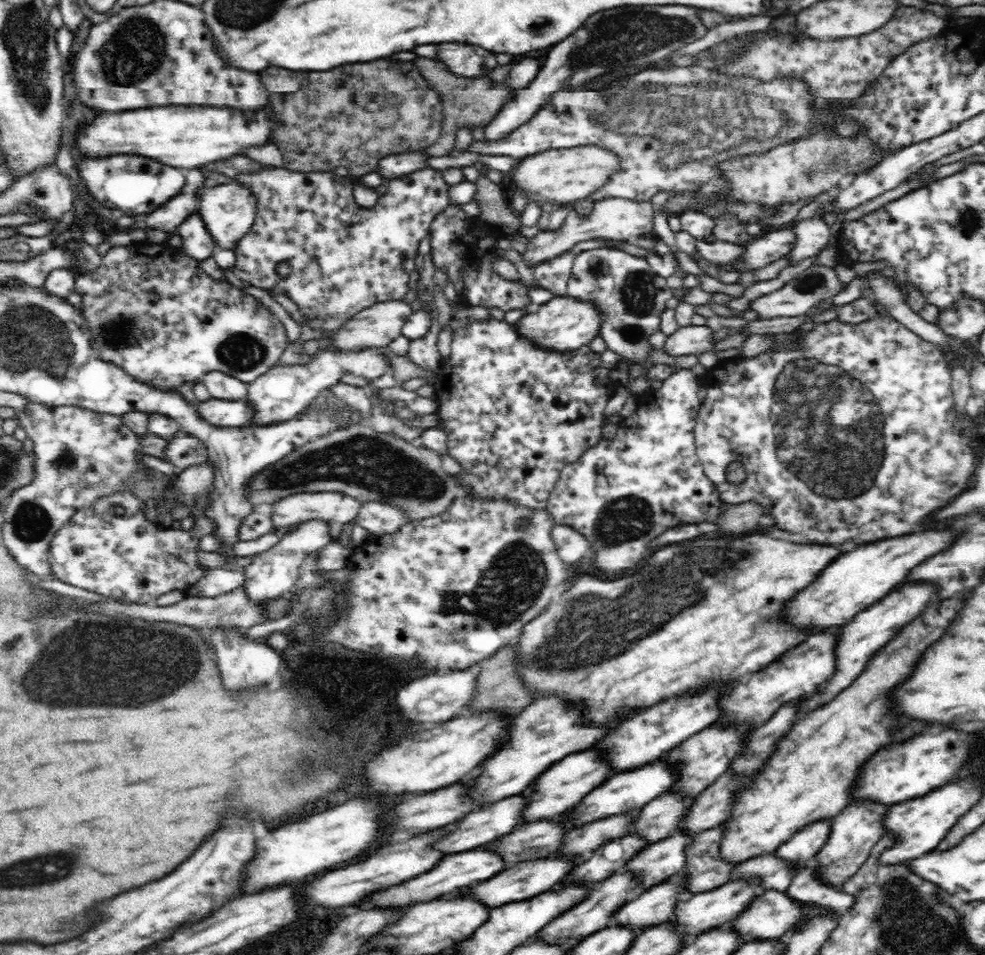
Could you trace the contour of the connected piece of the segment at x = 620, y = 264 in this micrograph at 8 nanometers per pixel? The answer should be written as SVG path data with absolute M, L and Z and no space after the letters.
M600 247L597 249L586 250L574 257L571 277L566 286L566 296L574 297L580 300L589 300L596 305L601 312L602 324L599 336L604 339L607 348L614 350L623 358L629 358L636 363L642 360L653 360L655 364L673 364L679 368L692 368L698 357L696 355L682 355L671 357L662 350L650 349L648 338L660 328L660 315L664 310L664 304L668 298L672 298L673 293L670 291L666 279L654 273L652 267L648 264L647 259L631 256L626 252L618 249L609 249Z

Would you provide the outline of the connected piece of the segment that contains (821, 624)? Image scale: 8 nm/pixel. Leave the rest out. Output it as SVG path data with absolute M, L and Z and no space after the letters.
M926 530L920 534L908 534L908 536L900 536L900 538L888 538L888 540L864 544L864 546L856 548L854 552L840 556L836 562L832 562L828 568L824 568L822 576L818 576L806 590L802 590L796 598L788 601L785 618L787 618L787 622L798 628L806 628L806 626L808 628L830 629L830 626L841 628L852 620L853 616L862 612L862 608L868 608L870 604L882 600L882 596L890 594L906 578L906 572L910 572L910 568L922 564L922 560L926 560L926 556L934 556L934 552L942 552L942 548L946 548L946 544L950 544L950 540L954 540L954 532Z

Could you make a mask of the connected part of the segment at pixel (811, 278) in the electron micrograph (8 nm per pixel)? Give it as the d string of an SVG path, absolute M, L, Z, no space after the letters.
M815 263L788 281L781 289L753 300L748 309L758 312L762 319L795 317L815 311L814 308L822 300L824 302L831 302L834 296L843 292L847 287L848 283L843 283L838 279L834 267L830 268L821 264L818 266Z

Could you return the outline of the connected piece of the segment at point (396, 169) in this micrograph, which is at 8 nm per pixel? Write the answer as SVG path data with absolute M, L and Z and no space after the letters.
M424 150L388 155L379 160L379 173L380 176L389 181L398 179L407 173L418 172L428 168L427 161L429 158L430 156Z

